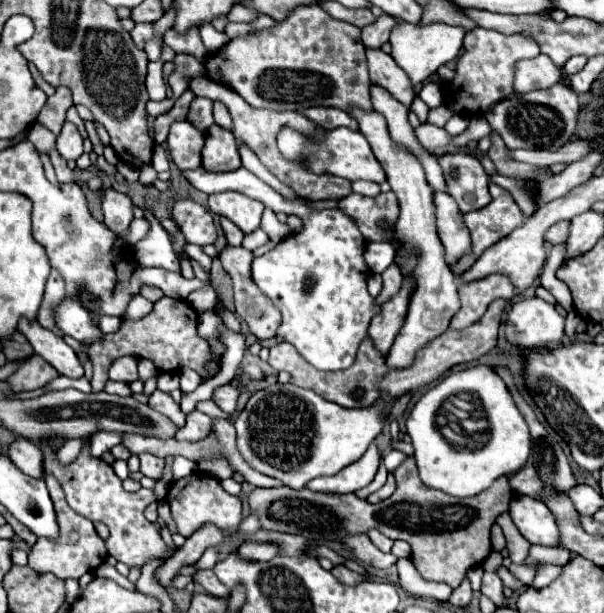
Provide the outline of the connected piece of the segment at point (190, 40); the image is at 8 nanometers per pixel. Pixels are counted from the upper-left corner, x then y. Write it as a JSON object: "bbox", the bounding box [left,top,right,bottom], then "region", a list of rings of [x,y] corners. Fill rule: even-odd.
{"bbox":[164,28,208,64],"region":[[[196,28],[188,30],[186,34],[176,34],[176,30],[168,30],[164,36],[164,44],[168,44],[176,54],[190,54],[198,62],[204,64],[204,56],[208,56],[208,50],[204,48],[200,34]]]}

